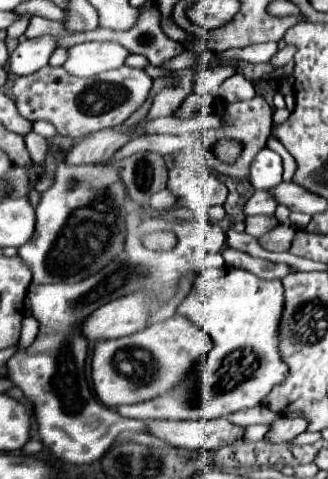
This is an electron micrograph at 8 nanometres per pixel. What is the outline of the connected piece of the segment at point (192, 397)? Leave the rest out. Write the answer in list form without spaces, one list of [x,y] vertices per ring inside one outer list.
[[[226,268],[216,280],[198,278],[190,294],[178,304],[176,312],[208,330],[214,340],[214,348],[170,394],[134,406],[118,406],[118,414],[144,422],[200,420],[222,418],[244,408],[258,406],[270,390],[288,376],[288,366],[278,350],[282,310],[284,288],[280,280],[260,280],[252,272],[240,268]]]

